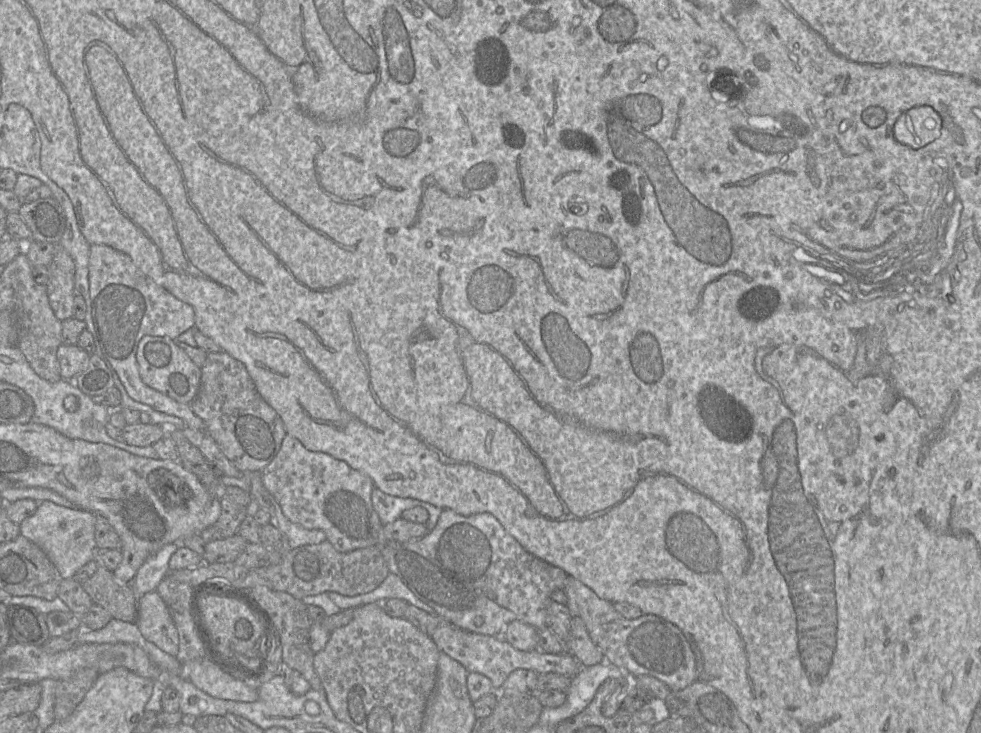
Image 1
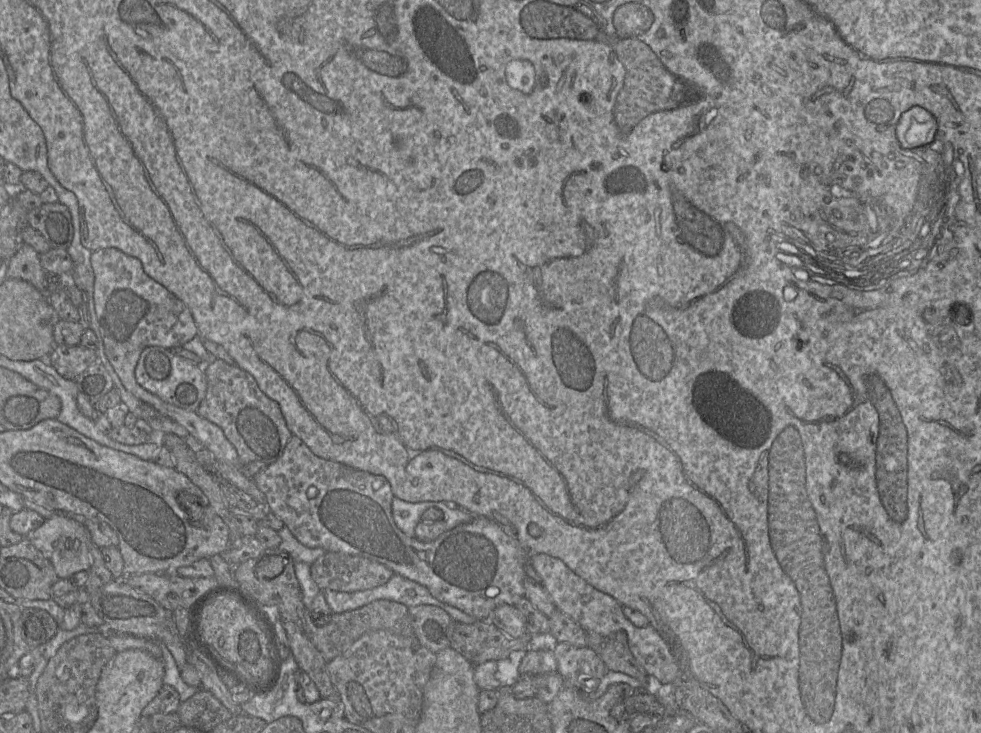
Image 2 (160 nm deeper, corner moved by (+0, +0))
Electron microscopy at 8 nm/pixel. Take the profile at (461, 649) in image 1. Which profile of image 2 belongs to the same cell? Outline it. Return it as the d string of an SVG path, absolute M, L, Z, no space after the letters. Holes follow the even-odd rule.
M563 642L555 644L552 651L557 662L556 672L564 679L565 685L580 693L592 693L597 689L607 668L591 648L580 648ZM582 678L585 678L584 684Z

